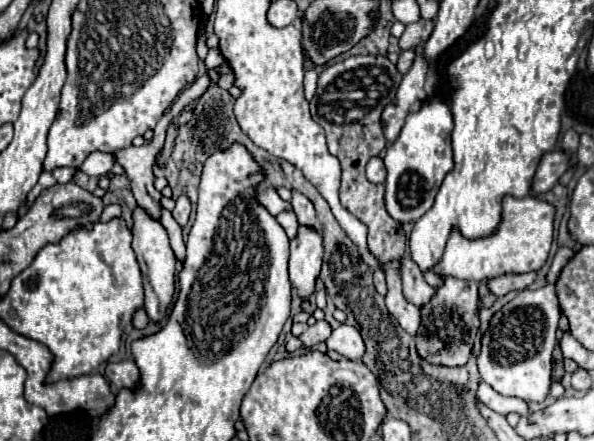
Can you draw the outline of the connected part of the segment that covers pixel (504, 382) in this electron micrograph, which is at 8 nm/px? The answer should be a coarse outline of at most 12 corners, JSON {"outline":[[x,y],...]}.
{"outline":[[553,284],[521,290],[481,338],[477,368],[541,402],[561,310]]}

